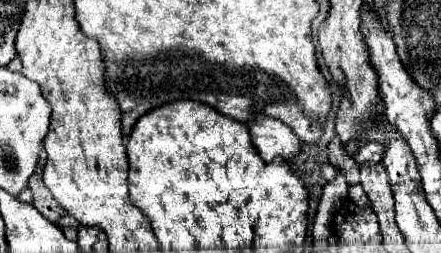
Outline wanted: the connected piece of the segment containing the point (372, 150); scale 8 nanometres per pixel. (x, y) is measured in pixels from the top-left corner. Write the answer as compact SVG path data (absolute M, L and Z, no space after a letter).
M367 142L365 146L359 148L359 154L355 156L355 160L357 160L357 164L363 164L365 160L369 160L369 162L381 162L383 150L385 150L383 142Z

